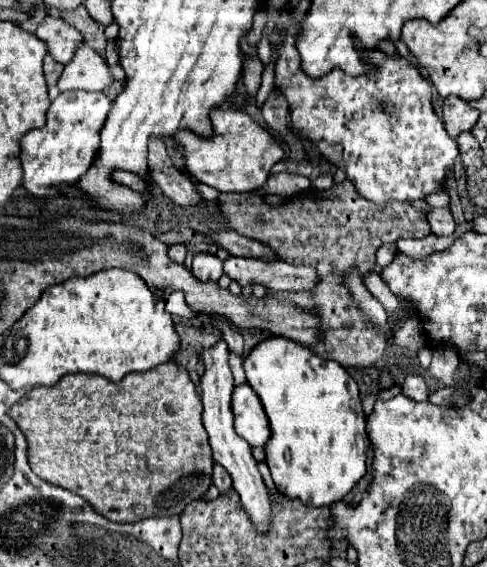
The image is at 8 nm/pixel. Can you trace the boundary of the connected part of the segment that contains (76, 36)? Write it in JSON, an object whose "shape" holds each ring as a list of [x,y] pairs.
{"shape":[[[46,16],[42,20],[42,24],[36,30],[36,36],[40,36],[42,40],[48,42],[50,56],[58,64],[68,64],[72,60],[72,54],[74,54],[78,42],[82,40],[80,32],[74,26],[66,24],[62,18],[54,18],[54,16]]]}

